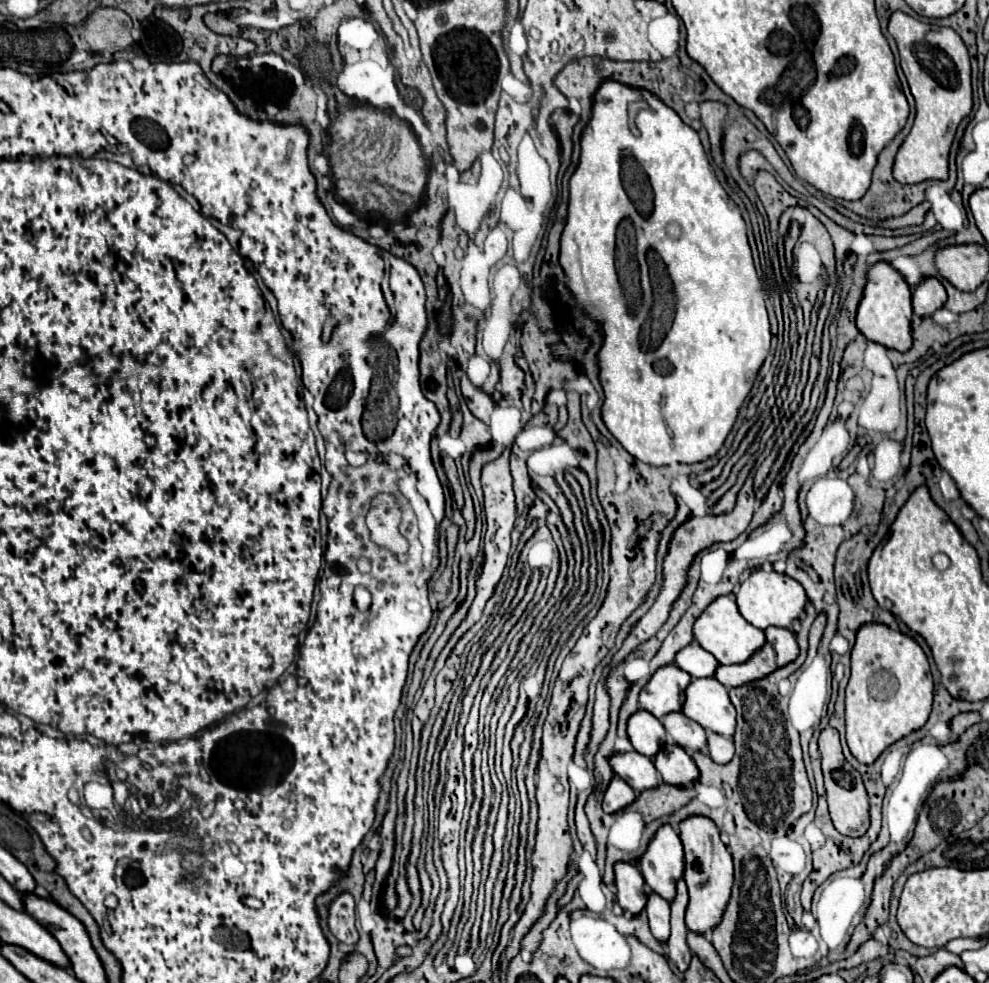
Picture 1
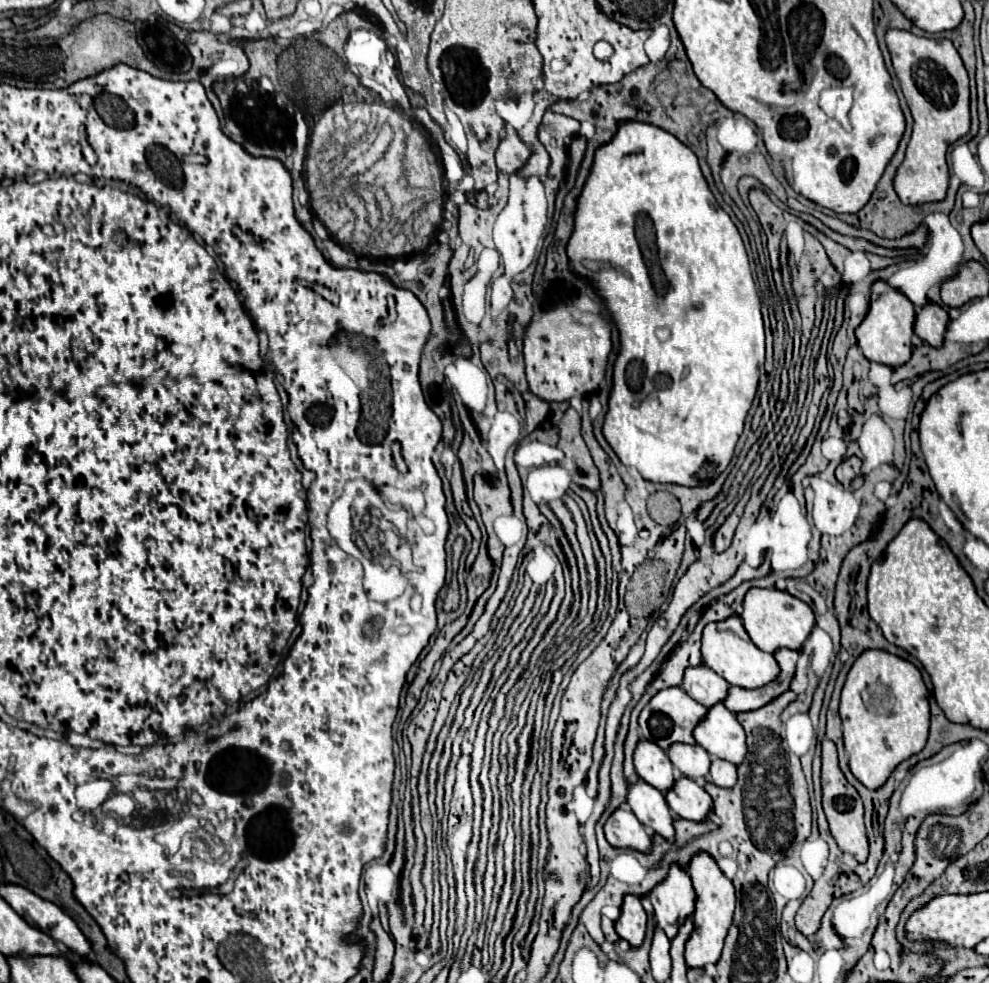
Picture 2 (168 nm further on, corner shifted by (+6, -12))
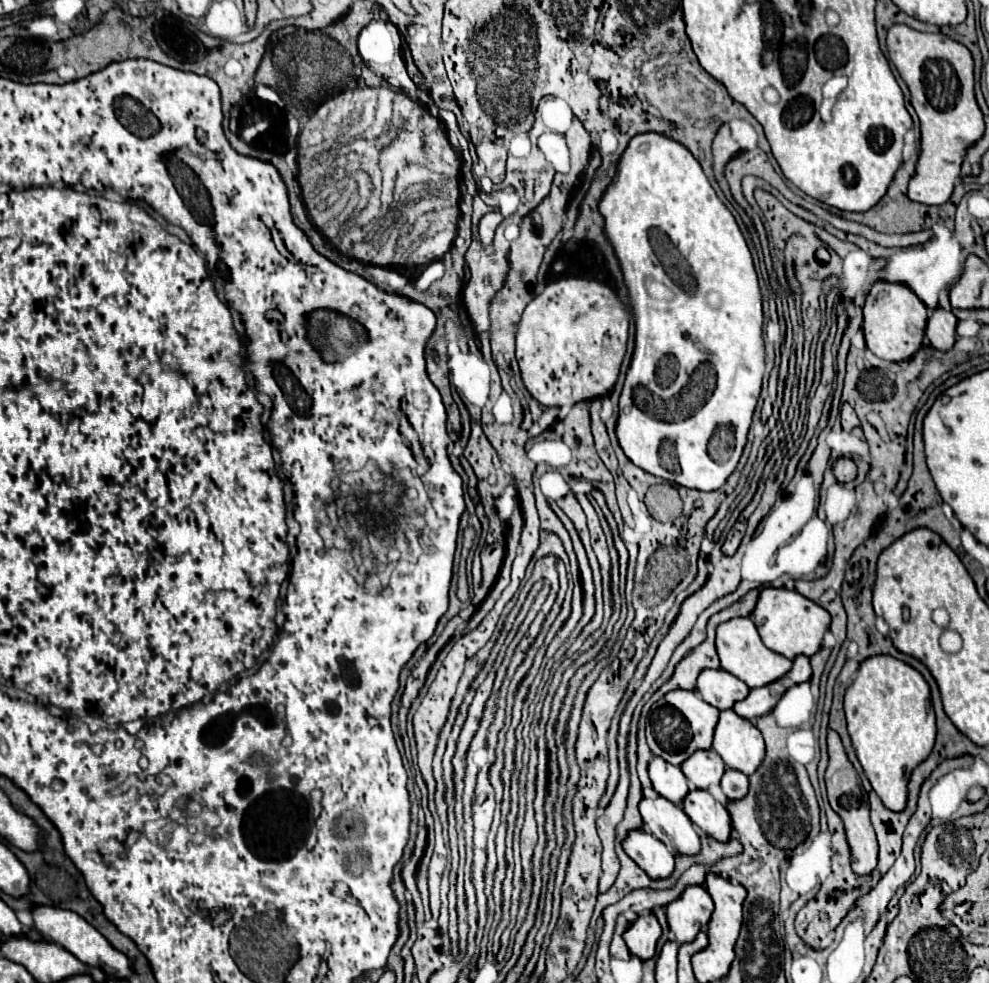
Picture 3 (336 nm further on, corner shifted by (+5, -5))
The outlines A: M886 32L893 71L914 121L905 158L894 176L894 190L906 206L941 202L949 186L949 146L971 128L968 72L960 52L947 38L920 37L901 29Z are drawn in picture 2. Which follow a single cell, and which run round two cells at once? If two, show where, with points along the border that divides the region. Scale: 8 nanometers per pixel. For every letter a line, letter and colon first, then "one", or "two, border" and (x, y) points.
A: one

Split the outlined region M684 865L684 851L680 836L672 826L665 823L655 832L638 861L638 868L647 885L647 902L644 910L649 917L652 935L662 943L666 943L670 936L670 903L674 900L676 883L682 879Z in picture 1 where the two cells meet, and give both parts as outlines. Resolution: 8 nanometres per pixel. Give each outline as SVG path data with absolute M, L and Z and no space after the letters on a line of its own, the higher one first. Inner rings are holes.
M667 823L658 828L638 861L647 890L657 892L668 903L674 900L676 883L682 879L684 865L680 836Z
M647 890L647 902L644 906L649 917L649 926L656 940L666 943L670 936L670 903L657 892Z

